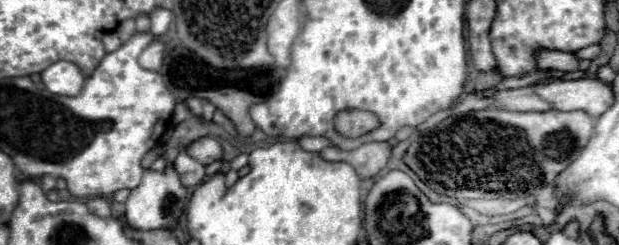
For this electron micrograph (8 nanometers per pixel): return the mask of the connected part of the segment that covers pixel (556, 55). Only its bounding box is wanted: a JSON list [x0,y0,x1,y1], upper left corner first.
[537,51,579,71]

